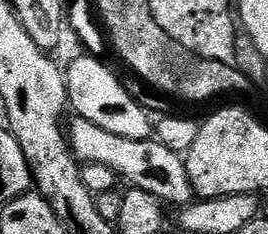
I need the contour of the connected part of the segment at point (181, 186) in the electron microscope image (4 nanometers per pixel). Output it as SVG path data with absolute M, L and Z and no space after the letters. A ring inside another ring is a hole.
M76 119L75 125L69 128L71 150L83 164L100 164L109 166L119 177L132 188L149 190L149 194L157 194L164 205L187 206L192 203L193 193L187 161L180 153L169 150L157 138L150 140L134 140L121 138L118 134L109 134L109 130L101 130L101 126L93 126L93 122Z

